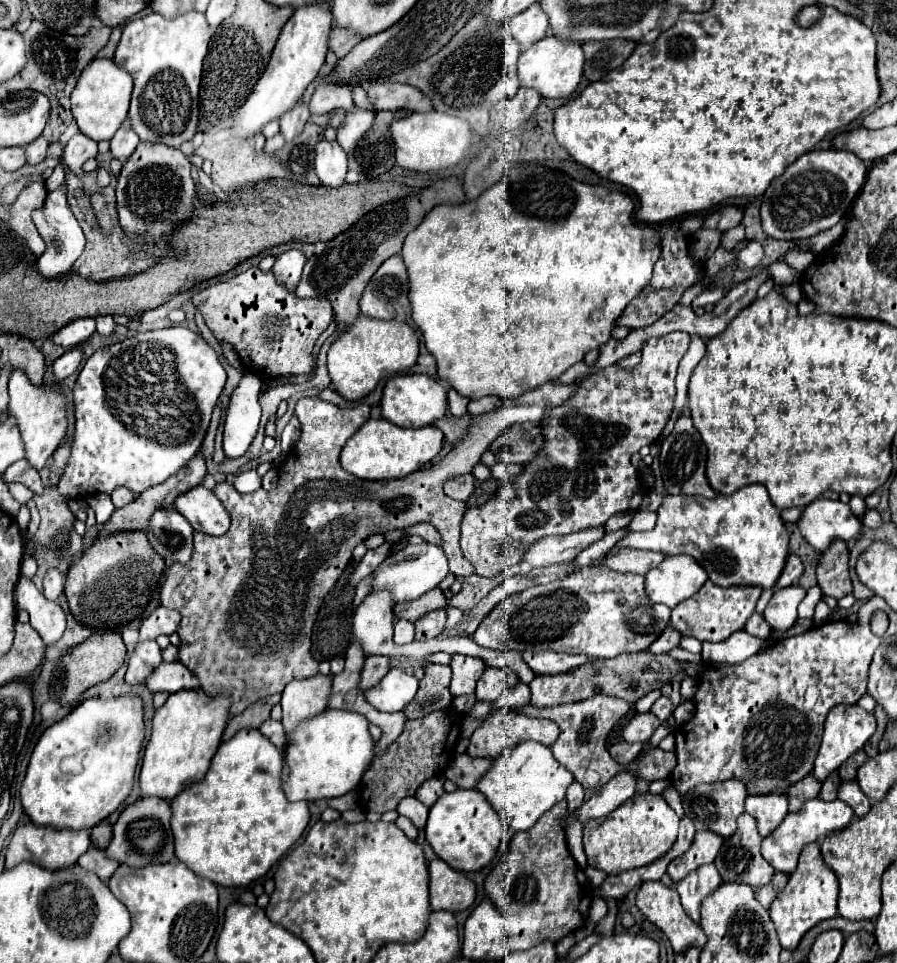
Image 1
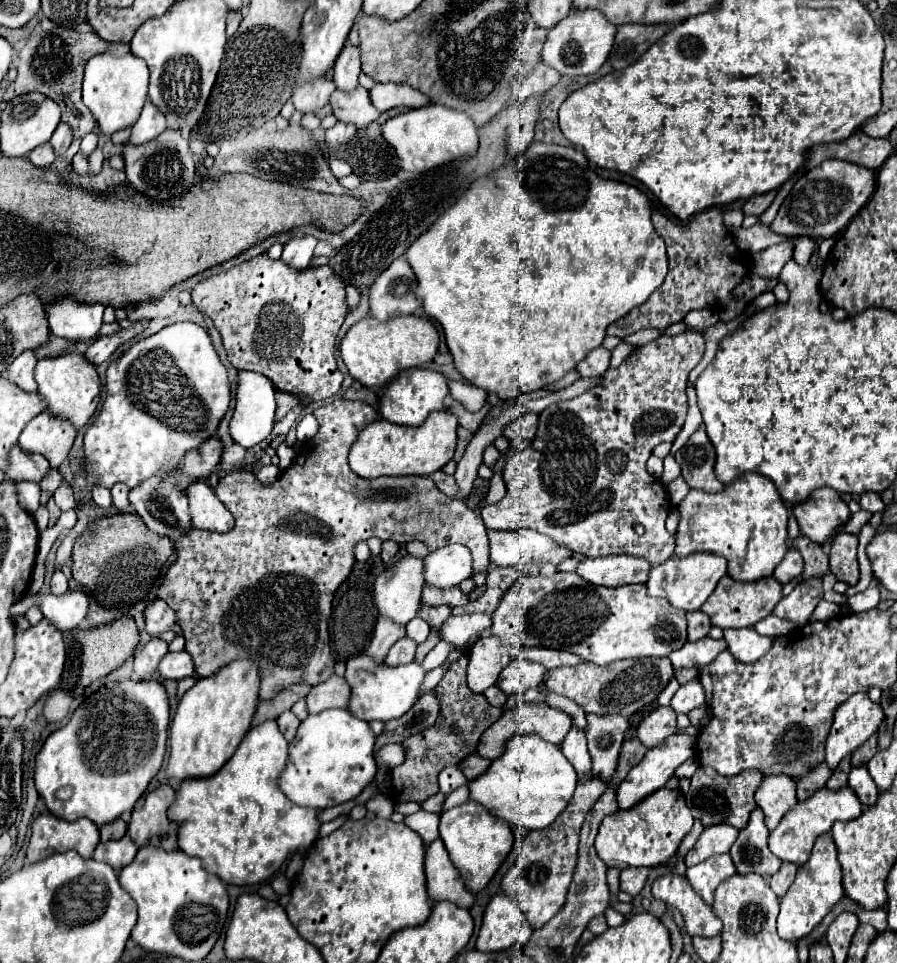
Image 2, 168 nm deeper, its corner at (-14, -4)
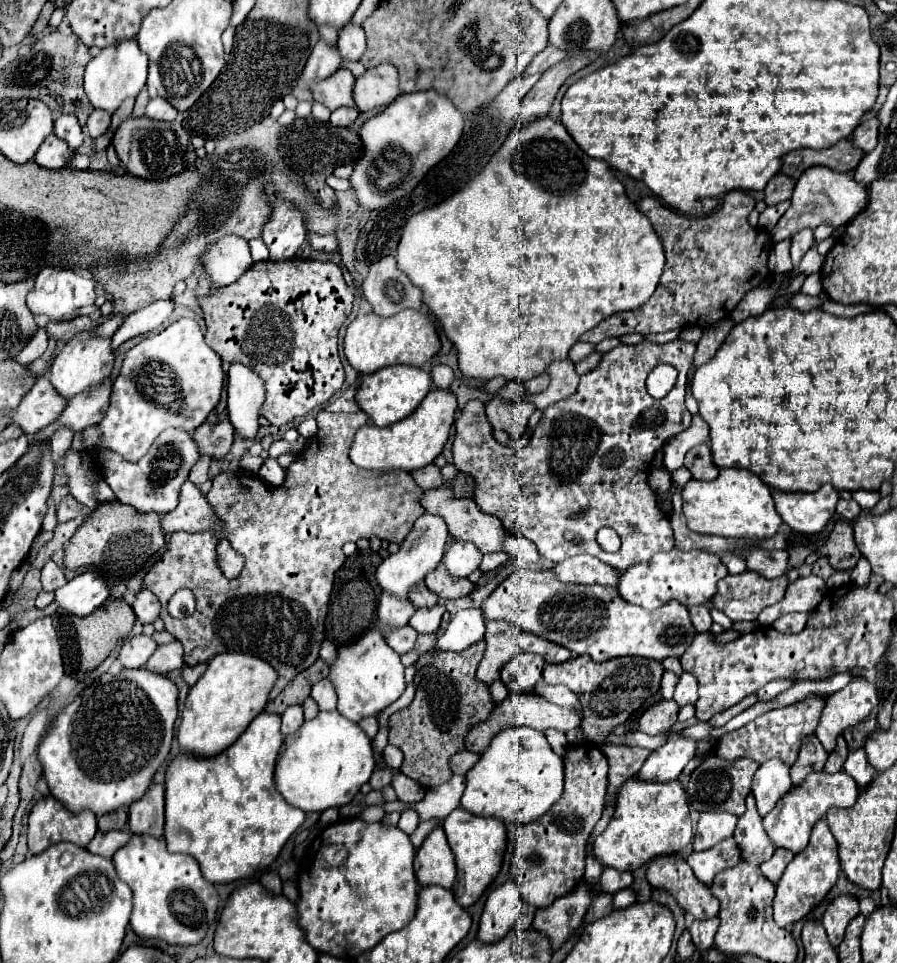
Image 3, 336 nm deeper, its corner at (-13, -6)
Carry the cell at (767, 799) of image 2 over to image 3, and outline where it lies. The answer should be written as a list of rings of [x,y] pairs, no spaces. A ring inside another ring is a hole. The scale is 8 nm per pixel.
[[[769,759],[767,763],[759,765],[751,791],[755,795],[759,815],[765,817],[777,805],[777,801],[791,791],[789,767],[779,759]]]

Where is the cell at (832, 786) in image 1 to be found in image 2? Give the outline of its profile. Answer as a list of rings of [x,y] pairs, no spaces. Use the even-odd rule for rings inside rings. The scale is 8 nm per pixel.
[[[846,755],[846,757],[840,761],[840,765],[832,771],[832,775],[830,775],[830,779],[826,781],[826,785],[828,785],[830,789],[842,787],[842,785],[846,783],[846,779],[848,779],[848,771],[850,771],[850,755]]]

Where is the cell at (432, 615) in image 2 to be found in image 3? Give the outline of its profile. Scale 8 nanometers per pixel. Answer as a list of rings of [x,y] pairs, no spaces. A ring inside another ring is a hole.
[[[419,583],[411,589],[411,603],[415,605],[415,609],[431,609],[439,603],[439,597],[435,597],[435,593],[431,593],[429,589],[425,589],[425,583]]]

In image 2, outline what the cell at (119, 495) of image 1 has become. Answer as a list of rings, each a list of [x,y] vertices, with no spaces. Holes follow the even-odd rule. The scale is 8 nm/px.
[[[116,483],[112,489],[110,489],[110,493],[112,493],[112,503],[114,503],[114,507],[118,509],[118,511],[122,511],[122,513],[128,513],[130,511],[130,507],[128,507],[128,487],[124,485],[124,483]]]

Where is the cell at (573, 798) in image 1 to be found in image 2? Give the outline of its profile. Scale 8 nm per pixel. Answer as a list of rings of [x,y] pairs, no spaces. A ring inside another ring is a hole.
[[[576,727],[570,729],[570,741],[562,743],[562,753],[574,765],[578,773],[578,781],[588,781],[592,777],[592,759],[586,749],[586,737]]]

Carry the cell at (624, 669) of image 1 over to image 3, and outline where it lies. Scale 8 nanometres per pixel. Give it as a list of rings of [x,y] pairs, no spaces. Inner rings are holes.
[[[577,655],[561,665],[545,665],[543,679],[549,685],[569,687],[581,699],[581,703],[593,701],[593,719],[601,721],[601,725],[595,727],[613,731],[615,725],[625,723],[633,711],[637,711],[649,697],[659,691],[663,671],[663,665],[655,659],[649,661],[643,657],[617,657],[605,663],[595,663],[587,655]]]

